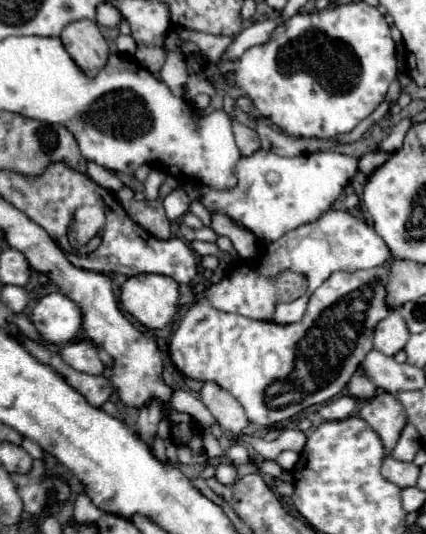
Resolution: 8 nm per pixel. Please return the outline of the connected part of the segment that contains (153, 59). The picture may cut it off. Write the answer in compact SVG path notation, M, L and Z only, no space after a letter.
M138 47L136 49L136 59L148 71L160 71L160 67L166 61L166 55L164 55L162 47Z

